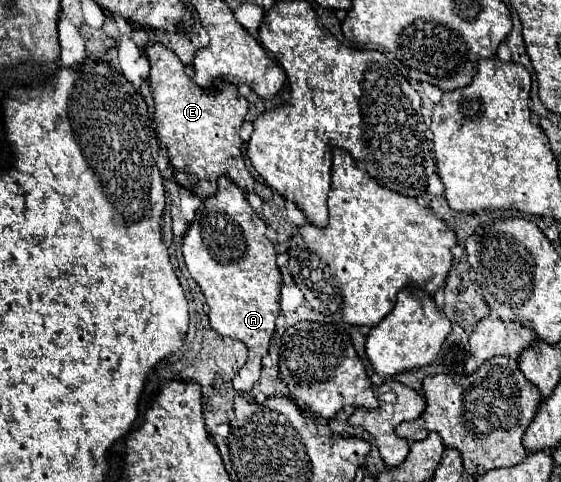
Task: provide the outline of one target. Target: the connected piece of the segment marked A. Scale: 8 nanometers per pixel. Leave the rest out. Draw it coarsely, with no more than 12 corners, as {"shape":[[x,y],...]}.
{"shape":[[223,175],[181,251],[211,327],[259,381],[279,315],[267,225]]}

